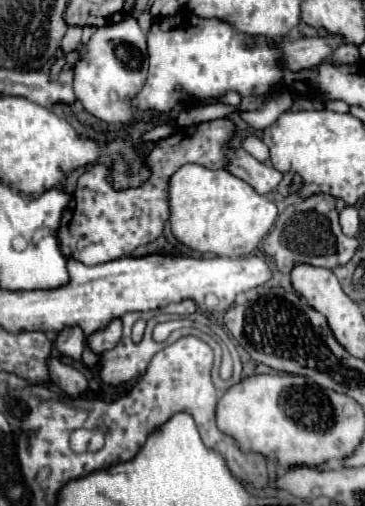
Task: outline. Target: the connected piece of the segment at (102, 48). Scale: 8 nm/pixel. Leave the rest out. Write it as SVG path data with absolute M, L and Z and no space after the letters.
M126 17L116 25L96 29L88 43L78 43L78 59L74 63L74 95L88 113L106 123L130 123L134 111L130 99L144 87L148 75L146 35L136 19Z

